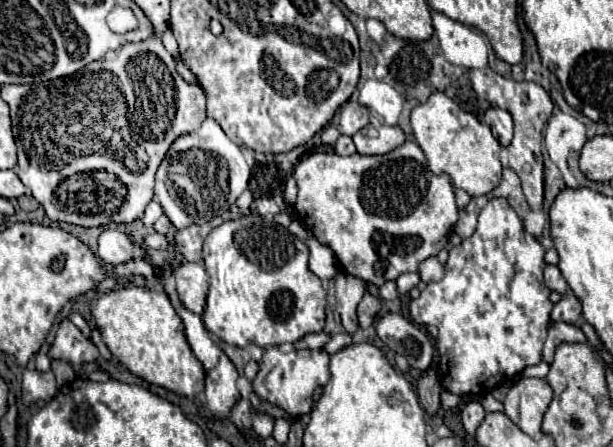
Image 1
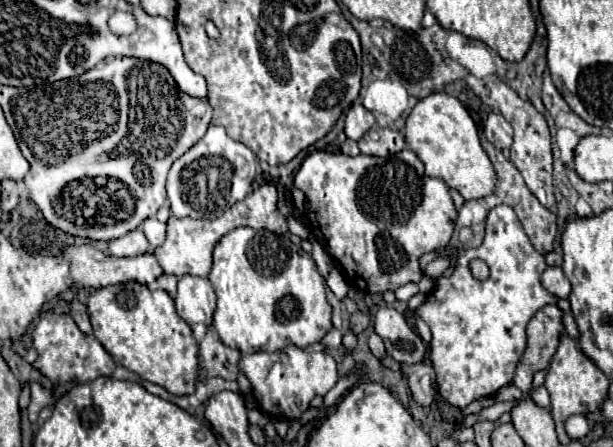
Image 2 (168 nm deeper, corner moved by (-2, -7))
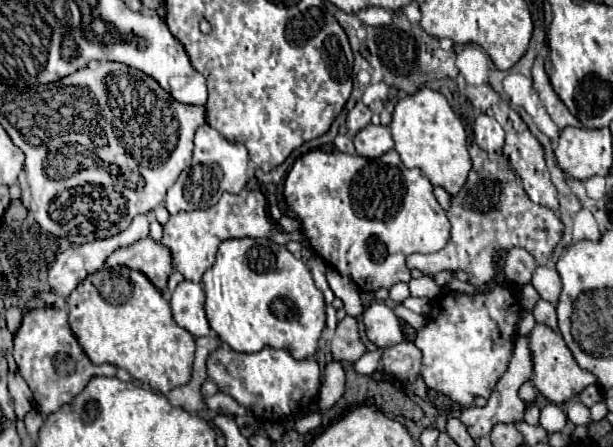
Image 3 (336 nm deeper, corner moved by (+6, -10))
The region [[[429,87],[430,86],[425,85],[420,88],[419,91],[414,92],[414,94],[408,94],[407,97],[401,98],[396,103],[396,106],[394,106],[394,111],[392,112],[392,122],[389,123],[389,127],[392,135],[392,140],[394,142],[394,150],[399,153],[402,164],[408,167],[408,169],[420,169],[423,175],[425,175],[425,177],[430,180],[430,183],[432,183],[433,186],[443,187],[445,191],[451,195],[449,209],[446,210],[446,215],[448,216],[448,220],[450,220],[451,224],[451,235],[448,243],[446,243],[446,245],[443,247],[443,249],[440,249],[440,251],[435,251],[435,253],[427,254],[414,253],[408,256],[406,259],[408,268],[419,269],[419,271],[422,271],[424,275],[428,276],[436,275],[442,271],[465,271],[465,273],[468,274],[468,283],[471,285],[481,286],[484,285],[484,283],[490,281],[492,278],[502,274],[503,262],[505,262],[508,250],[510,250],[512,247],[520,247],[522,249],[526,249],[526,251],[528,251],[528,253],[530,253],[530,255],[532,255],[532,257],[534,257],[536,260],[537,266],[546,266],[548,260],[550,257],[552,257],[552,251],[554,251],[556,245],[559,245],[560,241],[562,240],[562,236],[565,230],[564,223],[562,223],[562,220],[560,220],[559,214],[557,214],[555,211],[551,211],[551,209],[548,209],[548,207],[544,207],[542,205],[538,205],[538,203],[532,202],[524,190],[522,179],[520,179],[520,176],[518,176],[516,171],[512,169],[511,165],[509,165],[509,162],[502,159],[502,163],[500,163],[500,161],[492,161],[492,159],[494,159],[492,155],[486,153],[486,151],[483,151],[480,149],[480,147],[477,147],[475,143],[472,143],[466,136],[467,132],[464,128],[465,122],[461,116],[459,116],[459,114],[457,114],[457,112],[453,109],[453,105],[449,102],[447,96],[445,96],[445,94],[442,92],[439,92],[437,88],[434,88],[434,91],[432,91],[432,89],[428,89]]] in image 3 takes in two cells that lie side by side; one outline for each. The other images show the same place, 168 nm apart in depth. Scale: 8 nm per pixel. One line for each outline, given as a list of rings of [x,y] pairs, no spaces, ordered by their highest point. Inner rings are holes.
[[[425,85],[414,94],[408,94],[394,106],[392,122],[389,123],[394,150],[399,153],[402,164],[408,169],[420,169],[433,186],[443,187],[451,196],[457,195],[457,191],[460,191],[460,188],[464,186],[465,179],[472,170],[472,160],[470,160],[469,155],[471,141],[466,136],[465,122],[453,109],[453,105],[449,102],[447,96],[439,92],[437,88],[432,91],[432,89],[428,89],[429,87]]]
[[[475,143],[469,144],[469,155],[472,160],[472,170],[465,179],[464,186],[457,191],[457,195],[452,195],[449,209],[446,215],[451,224],[450,240],[443,249],[435,253],[414,253],[406,259],[406,264],[410,269],[419,269],[424,275],[432,276],[442,271],[465,271],[468,274],[468,283],[481,286],[492,278],[502,274],[503,262],[505,262],[508,250],[512,247],[526,249],[536,260],[537,266],[546,266],[552,251],[559,245],[565,230],[564,223],[560,220],[559,214],[551,211],[548,207],[532,202],[524,190],[522,179],[512,169],[509,162],[501,159],[492,161],[494,157],[477,147]]]

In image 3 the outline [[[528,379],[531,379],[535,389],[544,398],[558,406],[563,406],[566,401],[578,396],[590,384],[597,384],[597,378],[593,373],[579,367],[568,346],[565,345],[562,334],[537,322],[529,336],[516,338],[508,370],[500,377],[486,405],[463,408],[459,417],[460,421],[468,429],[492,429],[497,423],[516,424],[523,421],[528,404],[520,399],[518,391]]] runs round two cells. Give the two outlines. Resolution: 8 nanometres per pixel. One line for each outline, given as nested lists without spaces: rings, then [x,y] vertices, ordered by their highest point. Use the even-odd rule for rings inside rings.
[[[536,323],[529,334],[529,347],[532,352],[531,381],[535,389],[549,402],[563,406],[566,401],[578,396],[590,384],[597,384],[597,378],[593,373],[579,367],[568,346],[565,345],[562,334],[547,325]]]
[[[529,336],[517,337],[514,342],[513,354],[508,364],[508,370],[500,377],[495,391],[489,395],[484,407],[467,407],[462,409],[460,421],[468,429],[492,429],[497,423],[513,423],[523,421],[524,412],[528,406],[518,395],[520,386],[532,377],[532,352],[529,347]]]

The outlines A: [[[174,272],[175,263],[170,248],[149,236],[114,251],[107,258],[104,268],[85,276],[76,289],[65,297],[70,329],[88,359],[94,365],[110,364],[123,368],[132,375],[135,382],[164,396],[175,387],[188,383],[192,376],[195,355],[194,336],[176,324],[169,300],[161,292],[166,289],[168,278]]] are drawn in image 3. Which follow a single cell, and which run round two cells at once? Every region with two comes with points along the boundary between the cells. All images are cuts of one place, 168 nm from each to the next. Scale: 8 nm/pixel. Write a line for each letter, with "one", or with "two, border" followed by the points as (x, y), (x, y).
A: two, border (104, 268), (124, 265), (141, 270), (160, 291)

